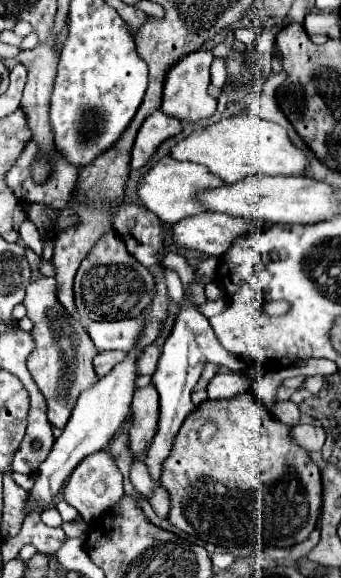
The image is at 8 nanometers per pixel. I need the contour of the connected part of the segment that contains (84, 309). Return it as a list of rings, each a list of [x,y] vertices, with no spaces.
[[[111,231],[99,239],[83,259],[75,275],[75,305],[83,321],[119,321],[139,317],[155,297],[155,277],[127,249],[123,239]]]

